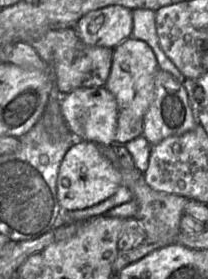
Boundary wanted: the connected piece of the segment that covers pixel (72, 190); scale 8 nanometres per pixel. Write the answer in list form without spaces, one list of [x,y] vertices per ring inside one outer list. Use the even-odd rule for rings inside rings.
[[[75,140],[64,155],[57,177],[57,198],[63,211],[85,209],[112,196],[121,185],[118,169],[103,155],[98,144]]]

